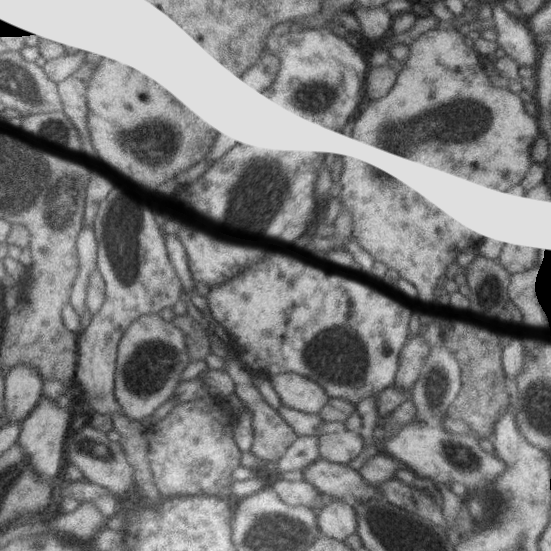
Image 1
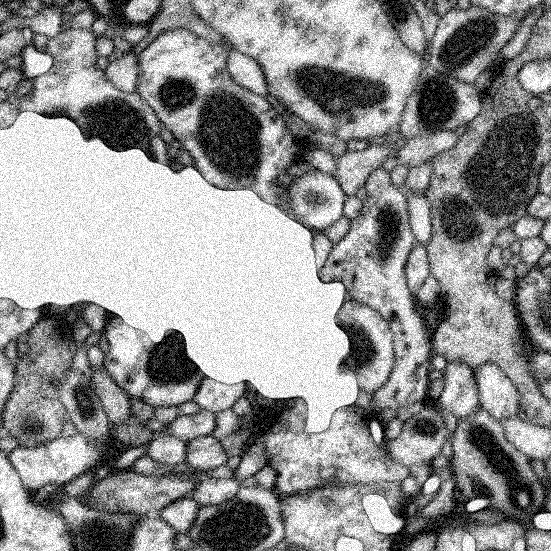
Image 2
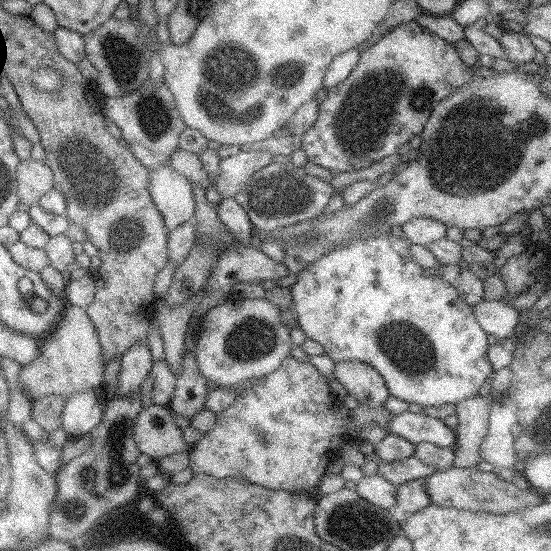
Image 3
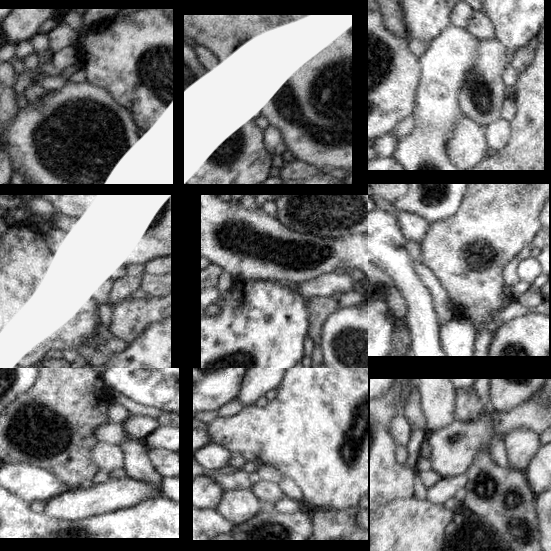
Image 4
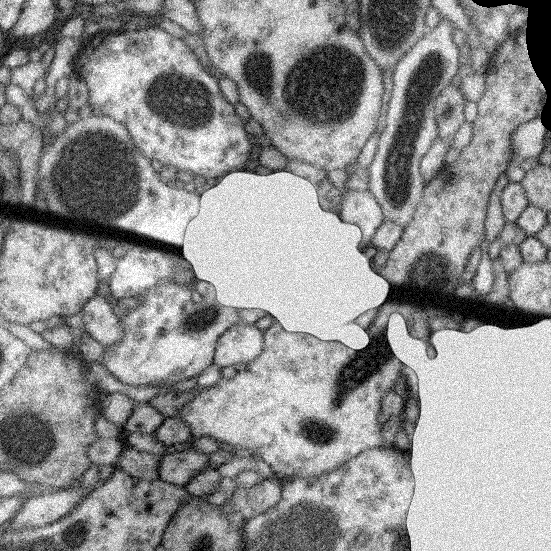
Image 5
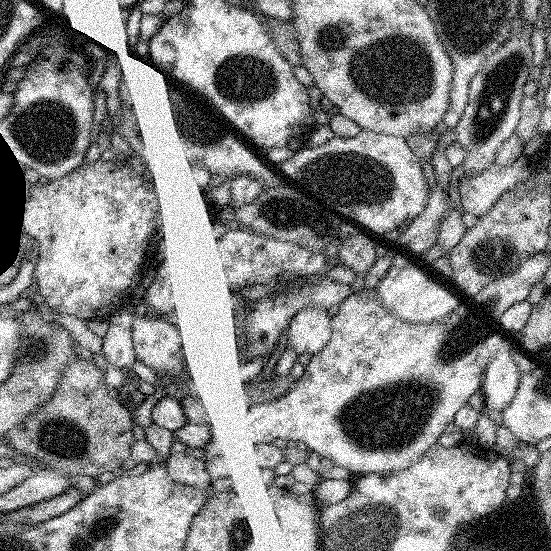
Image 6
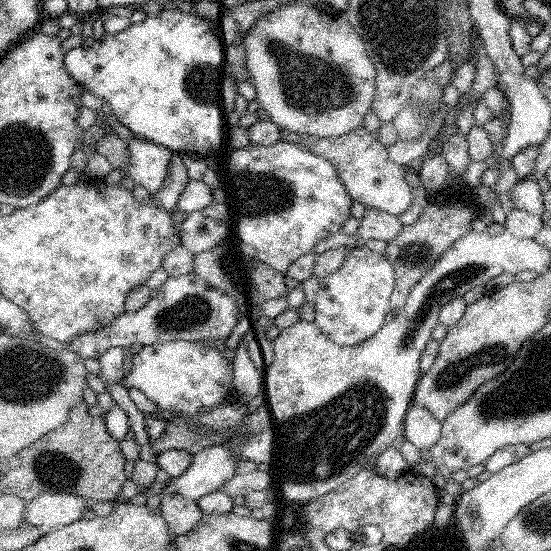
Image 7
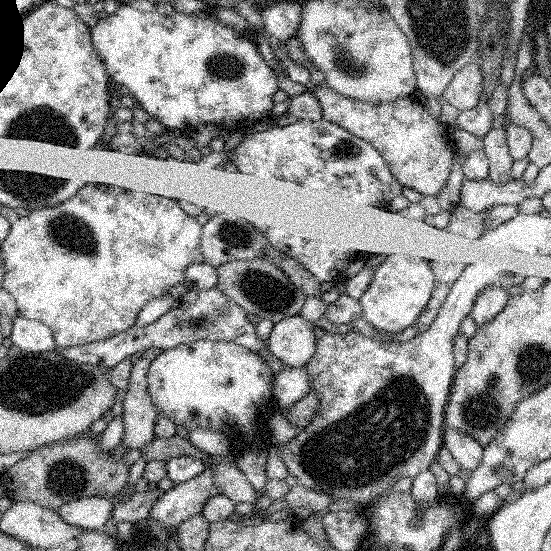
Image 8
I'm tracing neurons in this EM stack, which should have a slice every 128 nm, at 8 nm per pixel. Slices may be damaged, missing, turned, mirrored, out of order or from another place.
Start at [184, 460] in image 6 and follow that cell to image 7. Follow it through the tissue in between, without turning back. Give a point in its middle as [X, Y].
[181, 514]

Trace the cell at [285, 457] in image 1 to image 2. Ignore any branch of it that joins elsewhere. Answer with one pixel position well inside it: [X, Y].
[205, 453]

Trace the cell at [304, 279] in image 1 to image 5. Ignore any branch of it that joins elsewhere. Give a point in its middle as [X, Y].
[173, 336]

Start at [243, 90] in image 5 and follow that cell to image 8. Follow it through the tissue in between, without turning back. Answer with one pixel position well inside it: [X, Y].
[360, 49]

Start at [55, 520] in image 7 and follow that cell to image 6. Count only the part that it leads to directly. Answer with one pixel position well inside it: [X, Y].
[43, 484]

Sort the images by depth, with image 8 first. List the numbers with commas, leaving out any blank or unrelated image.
8, 7, 6, 5, 4, 3, 2, 1

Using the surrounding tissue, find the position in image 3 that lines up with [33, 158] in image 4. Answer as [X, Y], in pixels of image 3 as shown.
[522, 168]

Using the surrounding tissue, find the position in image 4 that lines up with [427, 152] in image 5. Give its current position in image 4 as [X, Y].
[462, 146]

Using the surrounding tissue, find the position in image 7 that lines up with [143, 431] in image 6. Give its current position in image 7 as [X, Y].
[132, 453]

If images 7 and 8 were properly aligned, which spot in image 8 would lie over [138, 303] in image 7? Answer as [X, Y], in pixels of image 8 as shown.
[151, 309]

